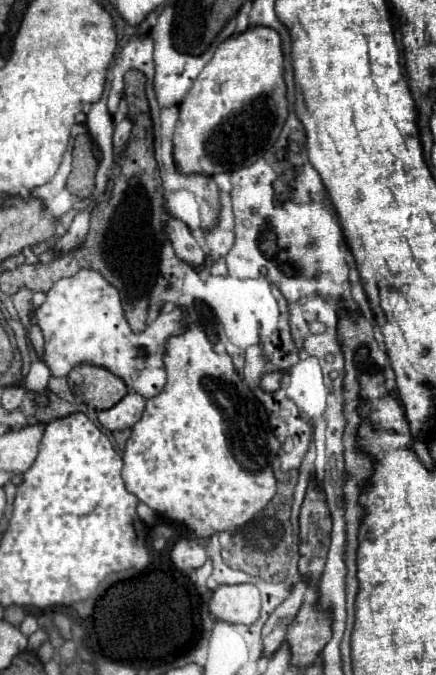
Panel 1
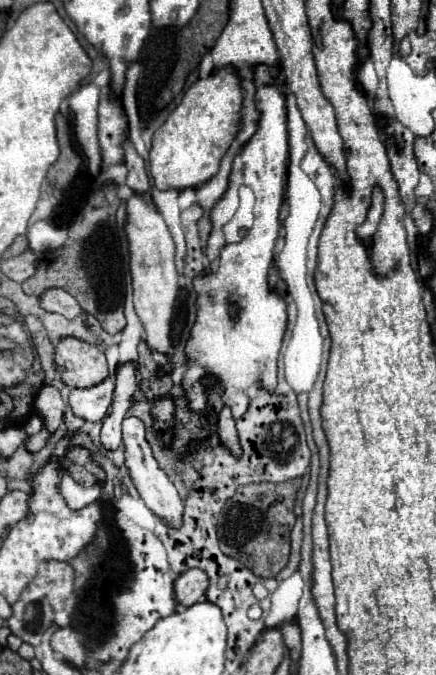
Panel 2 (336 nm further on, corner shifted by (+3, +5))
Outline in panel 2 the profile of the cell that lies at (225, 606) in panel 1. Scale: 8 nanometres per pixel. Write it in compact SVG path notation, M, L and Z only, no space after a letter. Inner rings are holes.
M189 568L177 576L177 602L191 606L199 602L209 586L209 578L199 568Z

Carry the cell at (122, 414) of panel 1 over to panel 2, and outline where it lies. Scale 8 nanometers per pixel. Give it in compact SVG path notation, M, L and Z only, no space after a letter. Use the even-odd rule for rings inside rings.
M111 378L91 388L73 388L69 394L69 406L75 416L89 422L101 422L113 402L113 390L115 382Z

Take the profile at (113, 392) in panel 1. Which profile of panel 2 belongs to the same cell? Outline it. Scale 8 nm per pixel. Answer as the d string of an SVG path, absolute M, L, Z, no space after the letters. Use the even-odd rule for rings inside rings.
M65 336L55 346L55 366L71 388L89 388L109 376L105 354L85 340Z

